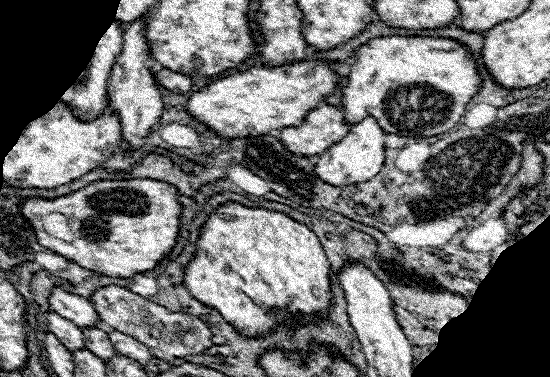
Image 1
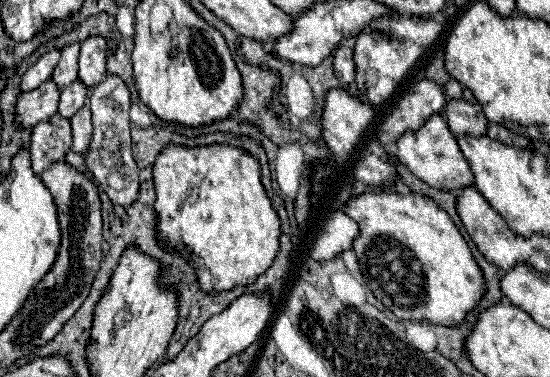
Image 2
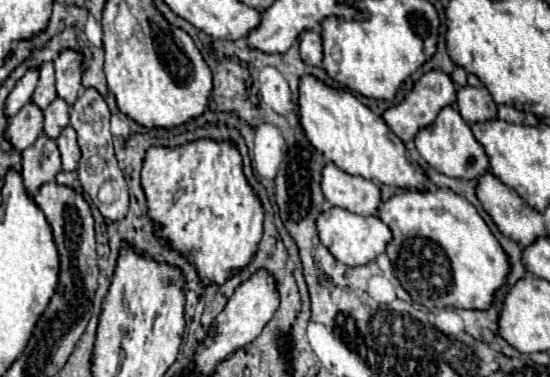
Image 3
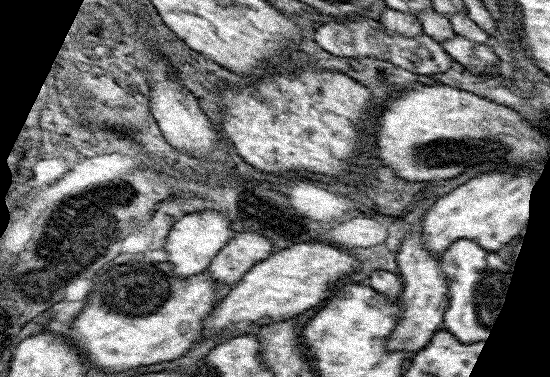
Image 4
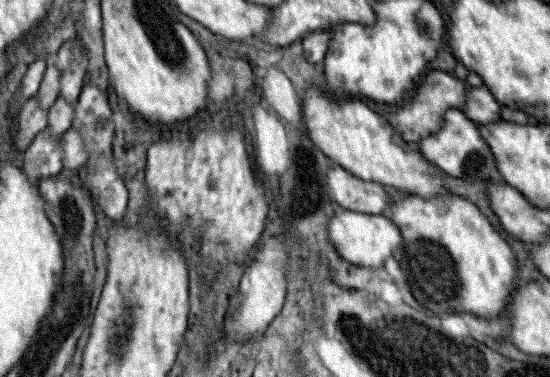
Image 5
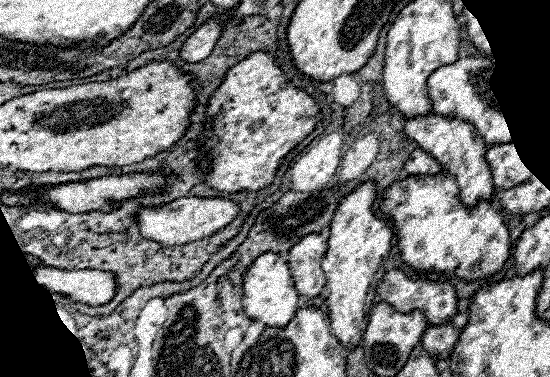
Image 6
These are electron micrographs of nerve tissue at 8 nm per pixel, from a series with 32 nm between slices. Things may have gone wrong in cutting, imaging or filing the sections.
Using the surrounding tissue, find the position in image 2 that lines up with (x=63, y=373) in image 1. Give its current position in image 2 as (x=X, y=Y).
(x=25, y=84)

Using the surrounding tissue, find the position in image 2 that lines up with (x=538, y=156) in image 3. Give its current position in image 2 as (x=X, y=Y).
(x=527, y=182)

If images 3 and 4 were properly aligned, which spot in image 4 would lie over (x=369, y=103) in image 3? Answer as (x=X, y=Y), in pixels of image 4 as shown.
(x=311, y=310)

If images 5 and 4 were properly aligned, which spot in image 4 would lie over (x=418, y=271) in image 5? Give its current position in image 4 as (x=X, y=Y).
(x=139, y=279)

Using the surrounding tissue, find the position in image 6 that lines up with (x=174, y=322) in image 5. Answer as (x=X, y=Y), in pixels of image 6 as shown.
(x=111, y=156)

